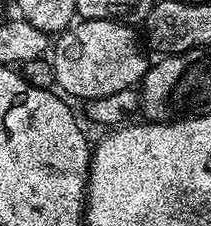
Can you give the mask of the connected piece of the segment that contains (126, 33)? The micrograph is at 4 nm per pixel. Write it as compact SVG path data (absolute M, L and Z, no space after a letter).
M102 19L80 20L66 28L57 37L58 42L56 44L55 41L50 56L55 85L58 88L60 86L66 92L64 94L67 97L80 98L82 102L96 100L98 97L105 97L107 94L114 94L126 88L137 87L148 72L150 60L147 60L144 54L146 53L145 47L139 33L136 34L136 32L137 29L129 24Z

